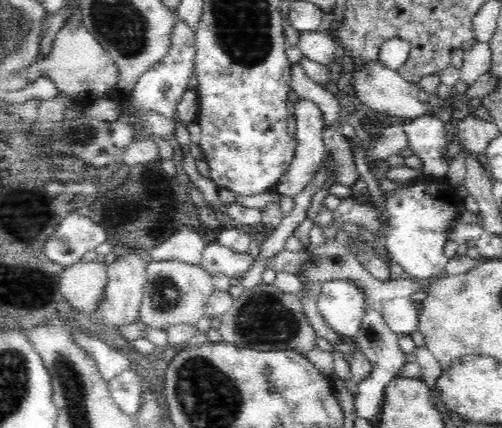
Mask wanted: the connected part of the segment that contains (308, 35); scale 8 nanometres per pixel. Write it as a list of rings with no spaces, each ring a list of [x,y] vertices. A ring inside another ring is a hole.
[[[328,31],[299,33],[300,40],[296,47],[306,59],[327,66],[333,59],[336,41],[330,38]]]

